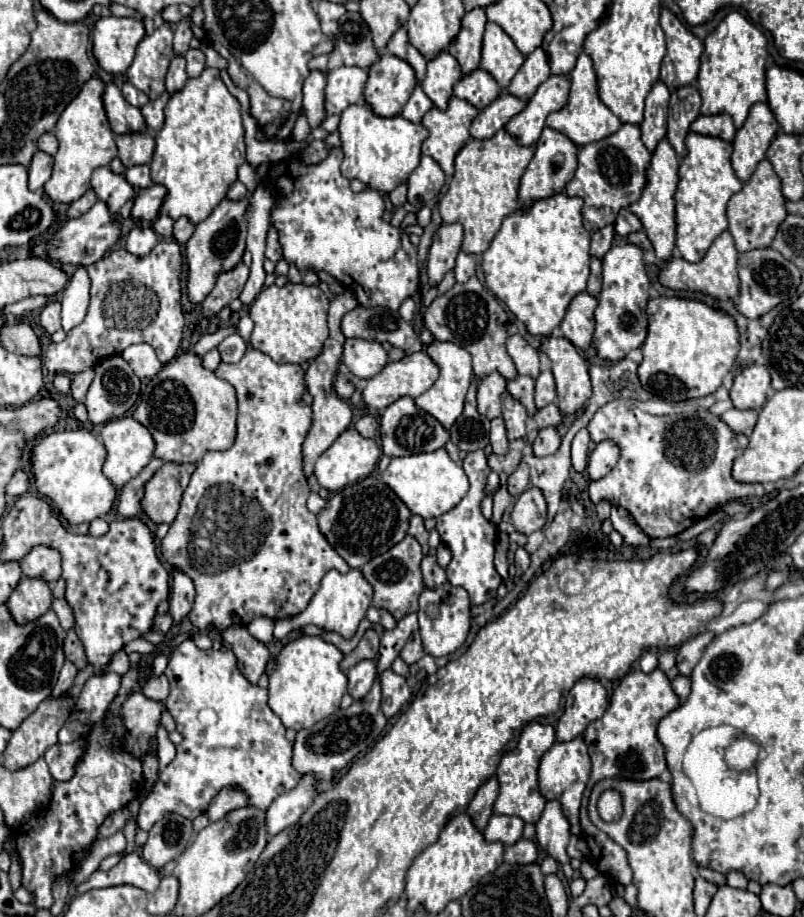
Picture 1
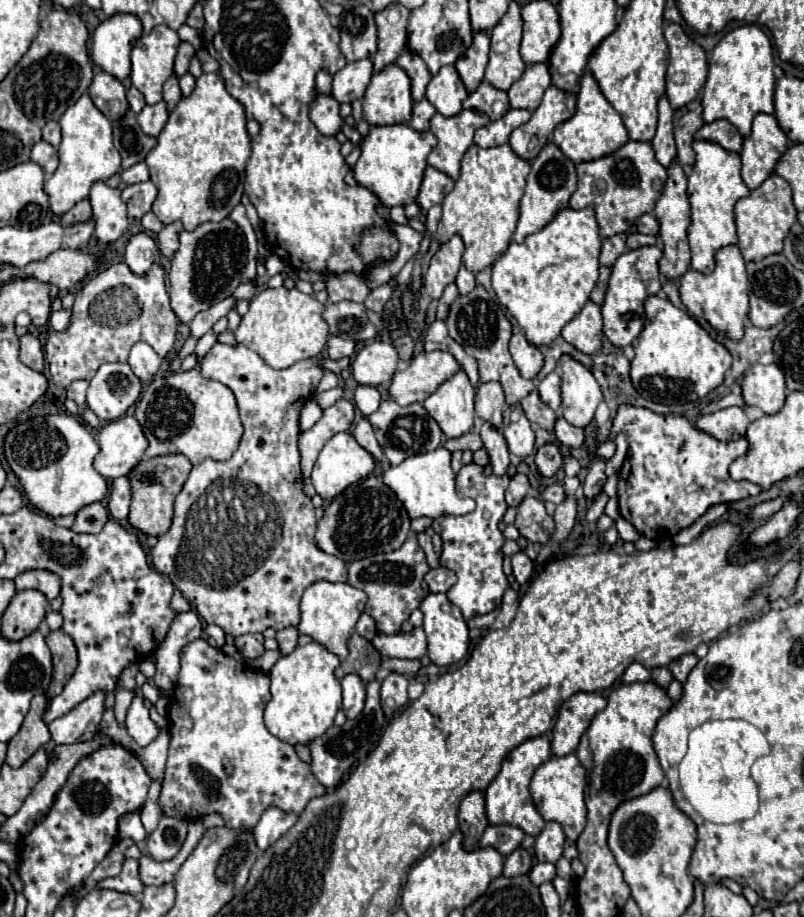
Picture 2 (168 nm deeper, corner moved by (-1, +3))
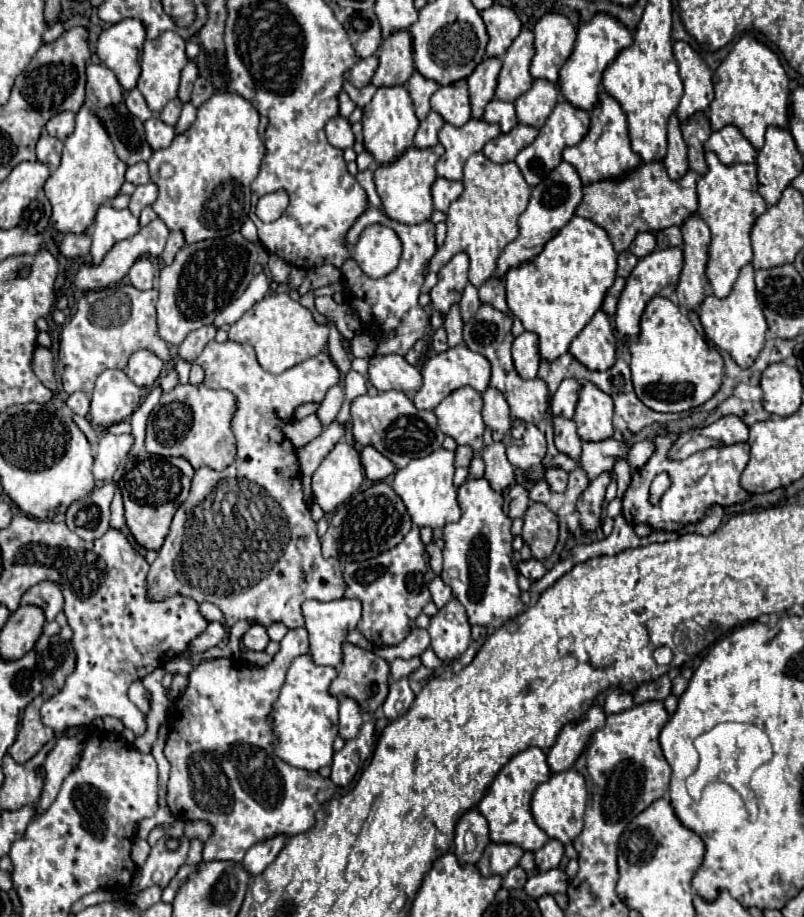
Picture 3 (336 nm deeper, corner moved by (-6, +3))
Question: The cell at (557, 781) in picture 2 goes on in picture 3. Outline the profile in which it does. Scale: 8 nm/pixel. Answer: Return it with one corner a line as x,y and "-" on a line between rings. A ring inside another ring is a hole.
569,768
565,772
551,774
547,782
537,786
531,802
531,812
535,822
549,834
549,838
557,838
563,844
567,844
567,842
573,842
573,838
579,836
583,830
585,804
587,804
585,778
575,768

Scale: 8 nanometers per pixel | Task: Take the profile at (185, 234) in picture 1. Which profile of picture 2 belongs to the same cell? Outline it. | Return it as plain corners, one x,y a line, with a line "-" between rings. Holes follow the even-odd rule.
172,222
172,224
164,226
164,230
160,230
158,248
160,248
162,256
166,256
166,258
174,256
174,252
178,250
178,234
180,232
182,232
182,224
180,222

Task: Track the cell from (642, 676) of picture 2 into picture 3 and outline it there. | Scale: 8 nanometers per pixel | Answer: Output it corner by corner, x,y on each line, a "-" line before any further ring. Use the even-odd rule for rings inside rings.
621,686
613,688
609,694
607,694
607,700
605,700
605,714
613,714
617,710
627,710
629,706
633,706
633,694
629,690
623,690

